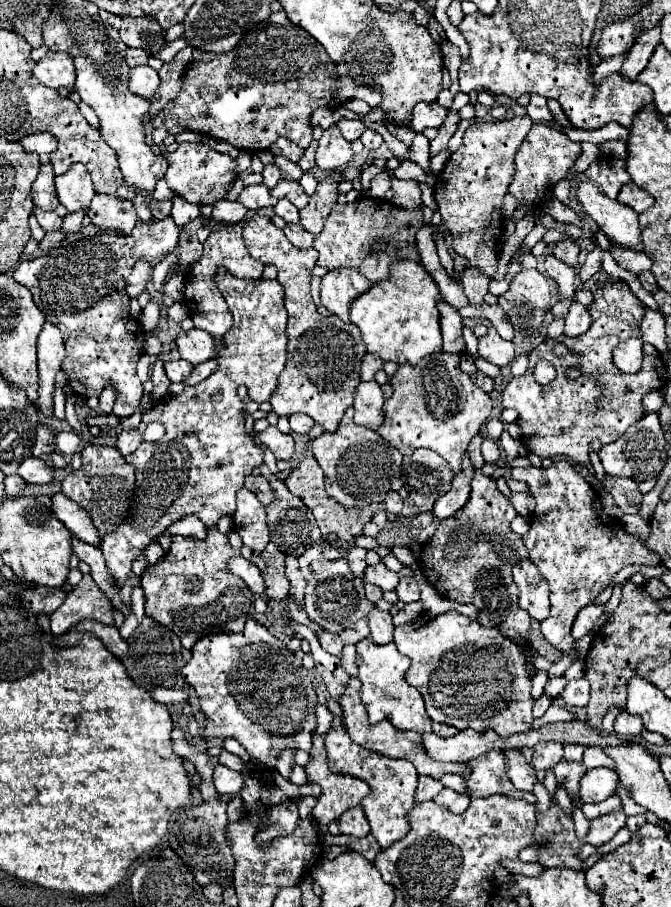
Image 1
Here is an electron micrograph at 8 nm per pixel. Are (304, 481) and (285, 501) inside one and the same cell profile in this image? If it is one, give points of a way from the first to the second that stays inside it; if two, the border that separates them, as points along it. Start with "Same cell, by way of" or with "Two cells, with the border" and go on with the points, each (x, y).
Two cells, with the border (283, 479), (288, 489), (294, 495), (300, 497), (304, 505), (314, 514), (317, 526), (323, 535)

